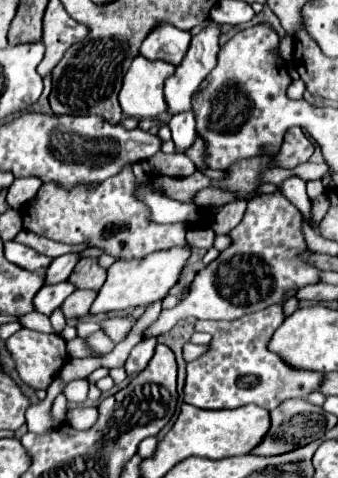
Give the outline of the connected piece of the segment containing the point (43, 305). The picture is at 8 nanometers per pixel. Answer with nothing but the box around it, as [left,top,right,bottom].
[34,281,74,315]

